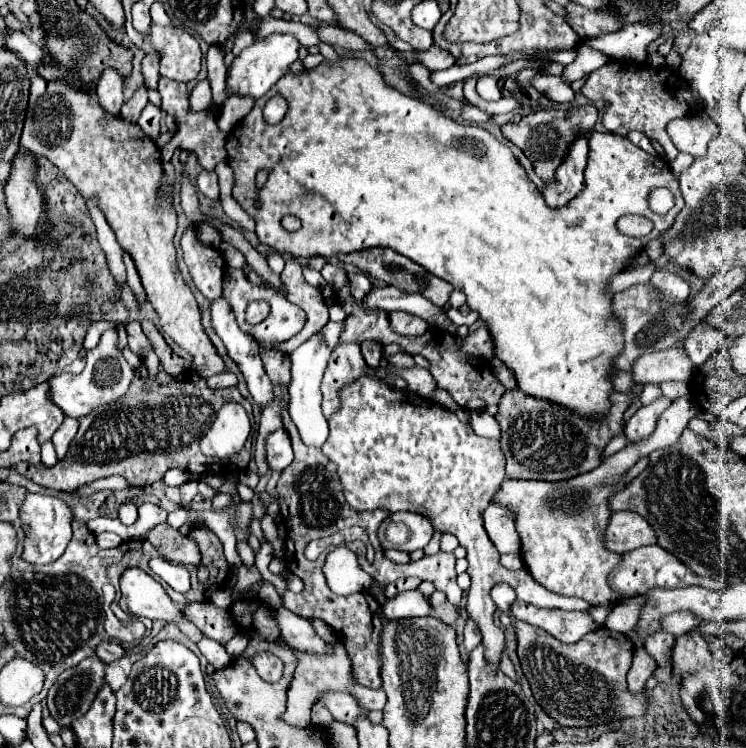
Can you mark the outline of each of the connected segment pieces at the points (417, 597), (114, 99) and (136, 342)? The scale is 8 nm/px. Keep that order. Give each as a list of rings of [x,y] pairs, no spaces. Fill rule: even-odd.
[[[416,589],[416,591],[400,593],[394,599],[388,599],[386,605],[382,607],[382,615],[388,621],[408,619],[408,617],[426,617],[426,615],[432,615],[432,607],[428,605],[426,597]]]
[[[106,67],[104,75],[100,75],[100,83],[96,87],[100,105],[108,111],[118,115],[122,107],[122,77],[116,69]]]
[[[138,321],[130,323],[126,327],[126,331],[128,331],[128,347],[130,347],[130,351],[136,353],[140,359],[144,359],[148,355],[148,351],[152,351],[152,345],[150,345],[148,337],[144,335],[140,323]]]

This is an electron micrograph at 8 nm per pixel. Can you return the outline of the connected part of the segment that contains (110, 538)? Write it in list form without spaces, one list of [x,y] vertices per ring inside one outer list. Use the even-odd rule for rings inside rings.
[[[104,532],[96,535],[96,543],[100,549],[113,549],[122,543],[122,539],[114,533]]]

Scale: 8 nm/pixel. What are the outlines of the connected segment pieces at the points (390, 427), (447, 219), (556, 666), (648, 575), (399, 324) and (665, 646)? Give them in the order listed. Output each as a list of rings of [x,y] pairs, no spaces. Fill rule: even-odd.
[[[368,369],[360,379],[352,381],[350,385],[344,385],[338,391],[340,407],[338,411],[328,419],[330,425],[330,437],[322,445],[324,455],[336,463],[338,475],[340,475],[340,485],[342,485],[342,495],[346,499],[346,505],[352,511],[372,511],[372,509],[386,509],[390,513],[396,511],[410,511],[424,515],[430,519],[434,531],[440,533],[450,533],[458,537],[460,545],[466,549],[466,559],[468,559],[468,575],[472,581],[472,587],[466,597],[466,613],[468,617],[478,625],[482,633],[482,647],[488,663],[500,665],[502,659],[502,647],[504,647],[504,633],[496,625],[492,625],[492,613],[494,613],[494,603],[488,597],[488,591],[496,583],[509,583],[516,592],[517,600],[524,601],[528,605],[536,607],[546,607],[546,609],[566,609],[566,611],[588,611],[590,605],[584,603],[582,599],[574,597],[562,597],[556,593],[548,593],[546,587],[536,583],[530,573],[524,571],[508,571],[500,565],[500,553],[496,553],[496,547],[492,547],[492,541],[488,539],[484,525],[482,525],[482,511],[484,507],[490,505],[490,499],[494,491],[500,487],[504,481],[504,455],[500,451],[500,443],[496,439],[486,439],[474,433],[470,423],[462,423],[456,413],[446,411],[438,403],[408,391],[408,389],[394,389],[388,387],[380,377],[374,375],[376,369]]]
[[[338,59],[336,63],[328,63],[322,61],[322,65],[318,65],[312,71],[304,71],[300,75],[284,75],[268,93],[264,99],[270,99],[274,95],[282,95],[288,101],[288,113],[286,117],[278,123],[278,125],[266,125],[260,119],[260,99],[256,101],[254,109],[250,111],[250,115],[246,115],[236,127],[234,127],[234,137],[230,133],[230,141],[226,145],[228,149],[228,163],[234,169],[234,189],[232,189],[232,197],[238,201],[241,207],[254,218],[256,222],[255,232],[258,233],[258,239],[272,247],[278,253],[290,253],[294,257],[314,257],[314,255],[338,255],[338,253],[352,253],[352,251],[360,251],[360,249],[368,249],[368,247],[390,247],[398,253],[402,253],[404,257],[412,259],[414,263],[422,265],[426,271],[432,271],[432,275],[452,283],[454,289],[464,291],[466,295],[466,303],[472,311],[476,311],[484,321],[486,327],[492,335],[494,347],[496,347],[496,357],[514,373],[516,377],[516,385],[522,393],[532,395],[536,399],[548,399],[550,403],[560,403],[562,407],[572,407],[572,411],[580,411],[580,415],[588,415],[588,419],[592,419],[592,415],[604,415],[604,411],[608,411],[608,395],[614,389],[612,383],[612,371],[616,367],[612,367],[612,359],[616,359],[616,355],[620,355],[620,351],[624,351],[624,323],[614,315],[612,309],[612,299],[614,293],[608,289],[610,281],[614,275],[622,273],[628,267],[628,261],[634,253],[638,253],[642,247],[646,247],[658,233],[662,233],[664,229],[668,229],[676,215],[682,211],[684,207],[684,199],[678,187],[678,179],[676,175],[670,171],[668,163],[662,157],[652,157],[648,153],[644,153],[642,149],[638,149],[636,145],[632,145],[628,141],[628,137],[620,137],[614,133],[598,133],[592,131],[590,133],[590,153],[588,153],[588,165],[584,169],[584,189],[564,207],[548,207],[544,197],[540,195],[538,187],[534,187],[534,183],[528,179],[524,167],[516,161],[516,157],[512,155],[512,151],[502,145],[494,135],[490,135],[488,131],[484,131],[482,127],[474,127],[474,125],[460,125],[448,117],[444,117],[442,113],[438,113],[436,109],[432,109],[426,103],[420,103],[412,97],[404,97],[400,91],[388,87],[382,79],[382,75],[378,71],[374,71],[366,61],[362,59]],[[260,169],[268,169],[268,181],[266,185],[258,191],[256,189],[256,171]],[[654,187],[668,187],[674,193],[676,205],[672,207],[672,211],[668,211],[668,215],[656,215],[650,211],[648,203],[646,203],[646,195],[650,193],[650,189]],[[310,193],[318,193],[324,199],[328,199],[332,203],[332,221],[312,221],[312,211],[306,207],[310,205]],[[284,215],[296,215],[300,217],[302,229],[296,233],[288,233],[284,231],[280,224],[280,219]],[[622,215],[640,215],[646,217],[654,223],[654,229],[648,237],[644,239],[632,239],[622,235],[616,229],[616,221]]]
[[[518,621],[514,631],[516,631],[516,639],[518,639],[516,651],[520,657],[522,671],[530,683],[532,695],[534,695],[536,703],[546,711],[546,715],[552,717],[554,721],[558,721],[560,725],[564,725],[564,727],[592,727],[592,725],[600,725],[600,723],[610,723],[612,719],[618,719],[618,717],[644,715],[644,711],[646,711],[644,691],[638,695],[632,695],[626,689],[626,673],[632,665],[634,647],[632,647],[632,641],[624,633],[608,631],[606,627],[602,627],[602,629],[590,631],[588,635],[584,635],[584,639],[580,639],[574,645],[566,645],[566,643],[554,639],[550,633],[530,627],[524,621]]]
[[[648,545],[648,547],[640,547],[636,551],[628,551],[622,555],[620,567],[616,567],[610,575],[610,587],[618,593],[624,595],[640,595],[650,587],[664,587],[664,589],[676,589],[676,587],[686,587],[686,585],[702,585],[706,589],[721,589],[726,587],[728,583],[720,583],[710,579],[710,577],[700,577],[686,567],[684,563],[680,563],[670,551],[664,551],[660,545]]]
[[[392,311],[390,315],[390,327],[404,337],[416,337],[416,335],[424,335],[424,331],[428,331],[428,323],[424,323],[424,319],[412,315],[412,313],[404,313],[404,311]]]
[[[658,631],[646,639],[644,647],[652,655],[652,659],[656,659],[658,667],[664,667],[666,665],[666,653],[674,647],[674,635]]]

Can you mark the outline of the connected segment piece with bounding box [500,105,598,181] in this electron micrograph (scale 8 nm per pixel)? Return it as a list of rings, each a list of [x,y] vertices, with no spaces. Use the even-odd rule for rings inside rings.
[[[574,105],[568,109],[540,109],[524,115],[518,123],[502,125],[502,135],[512,141],[516,147],[524,151],[524,155],[534,163],[534,171],[542,181],[550,181],[554,177],[556,167],[562,163],[568,145],[576,137],[576,131],[590,133],[598,117],[598,109],[594,105]]]

